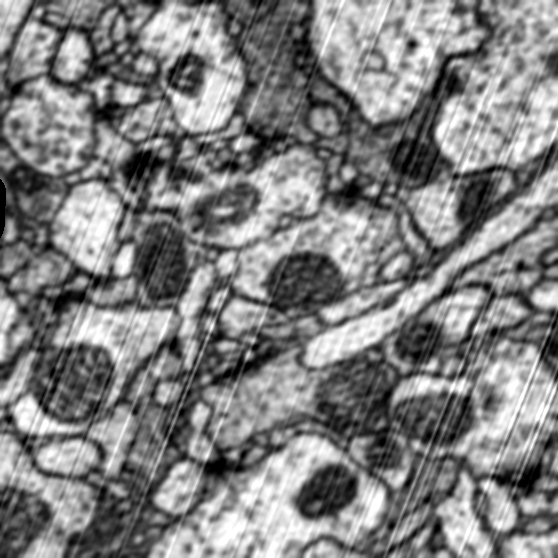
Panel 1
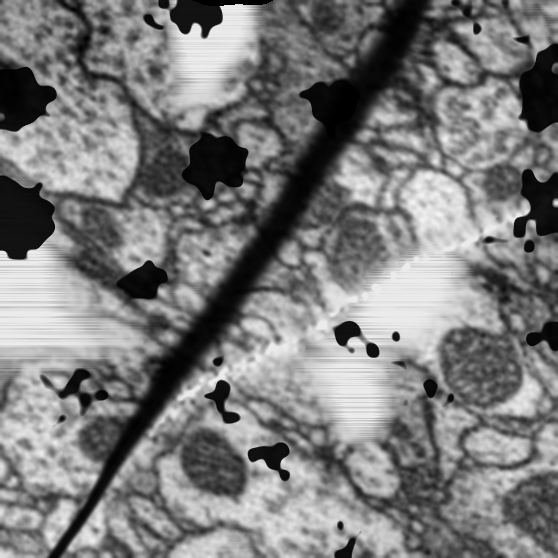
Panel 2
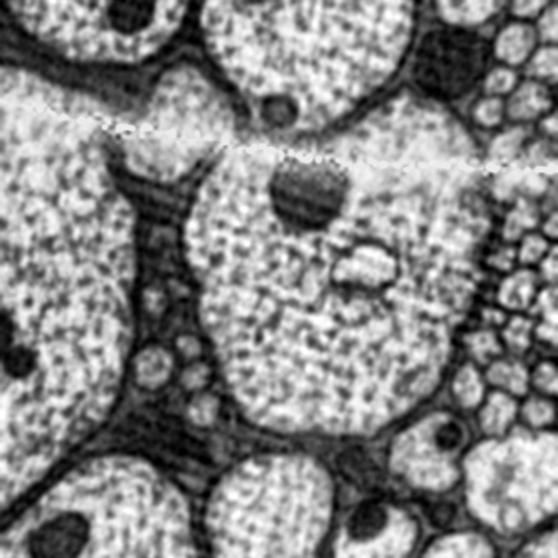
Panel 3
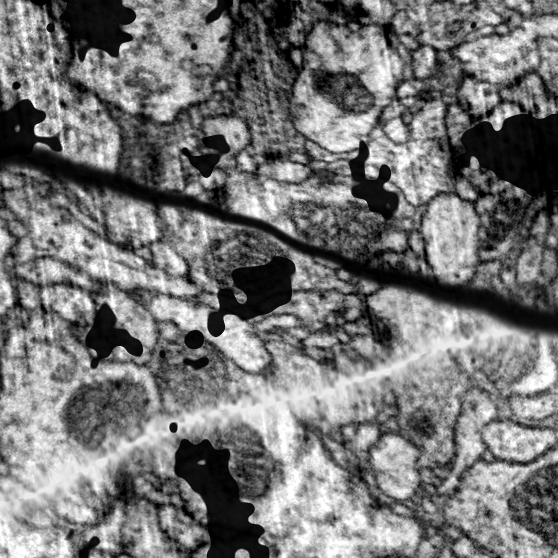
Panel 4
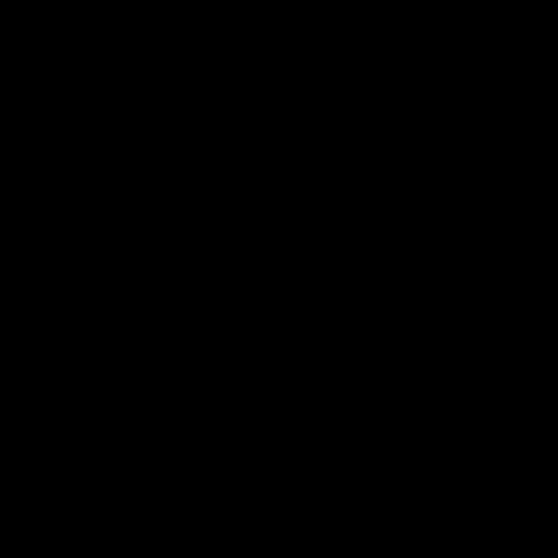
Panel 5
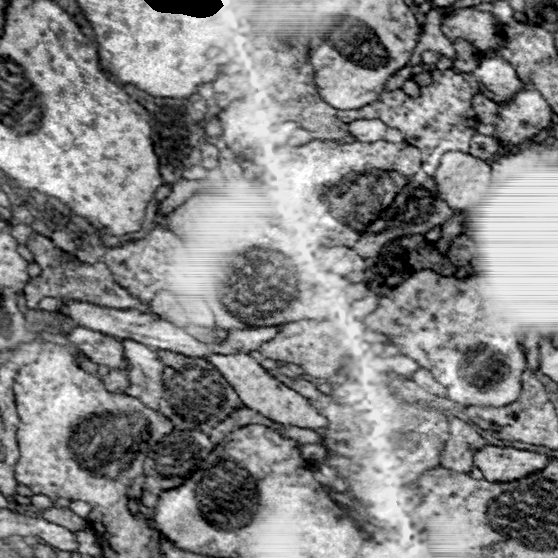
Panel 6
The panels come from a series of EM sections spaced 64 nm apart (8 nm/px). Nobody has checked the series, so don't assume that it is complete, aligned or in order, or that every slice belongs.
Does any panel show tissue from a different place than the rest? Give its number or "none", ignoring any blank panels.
3

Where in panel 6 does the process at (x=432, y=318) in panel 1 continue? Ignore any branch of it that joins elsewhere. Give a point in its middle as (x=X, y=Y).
(x=147, y=369)

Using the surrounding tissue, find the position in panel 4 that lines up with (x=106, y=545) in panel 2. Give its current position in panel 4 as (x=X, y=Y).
(x=123, y=550)

